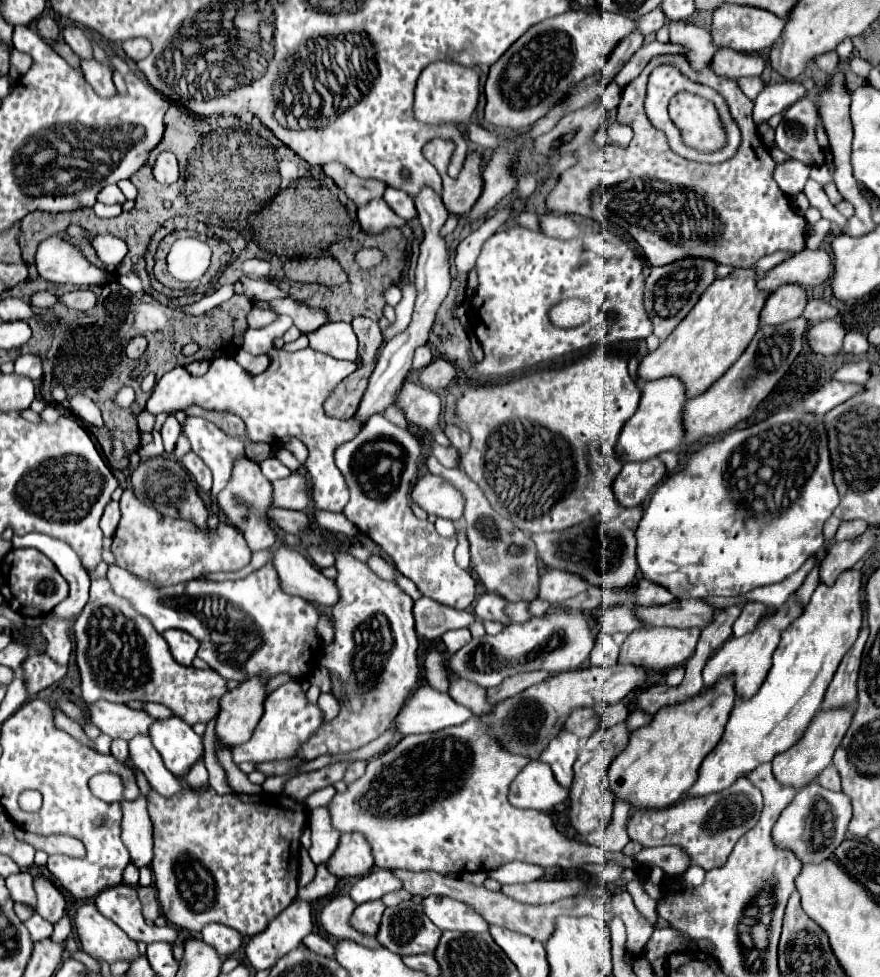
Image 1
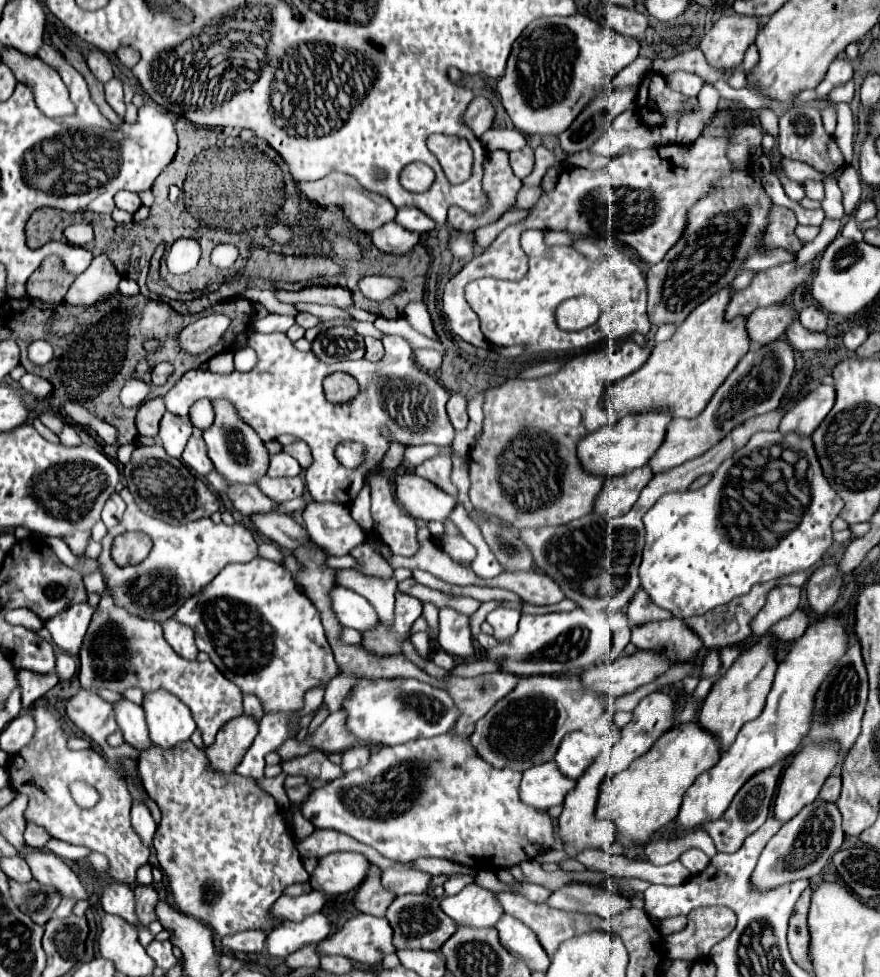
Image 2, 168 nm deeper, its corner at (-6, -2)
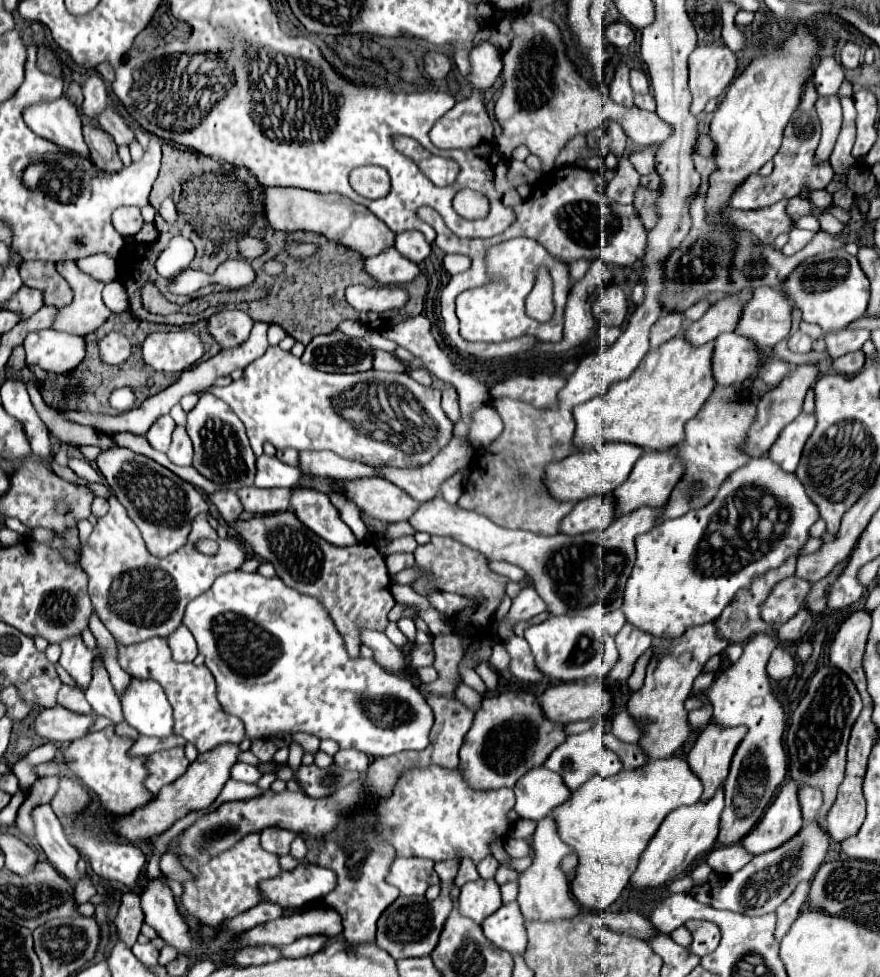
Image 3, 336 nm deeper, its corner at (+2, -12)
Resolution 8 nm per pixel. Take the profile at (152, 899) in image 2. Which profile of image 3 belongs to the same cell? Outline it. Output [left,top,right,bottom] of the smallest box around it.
[115,893,143,947]

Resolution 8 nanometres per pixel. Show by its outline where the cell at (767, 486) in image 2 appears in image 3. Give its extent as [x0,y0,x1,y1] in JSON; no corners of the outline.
[623,459,819,639]

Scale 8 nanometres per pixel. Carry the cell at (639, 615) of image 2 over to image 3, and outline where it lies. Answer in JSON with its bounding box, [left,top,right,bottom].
[609,625,653,681]

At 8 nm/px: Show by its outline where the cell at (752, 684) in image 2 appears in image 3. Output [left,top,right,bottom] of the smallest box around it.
[687,725,743,803]

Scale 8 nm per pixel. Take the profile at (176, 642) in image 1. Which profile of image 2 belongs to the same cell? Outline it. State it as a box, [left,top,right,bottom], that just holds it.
[161,619,199,661]

